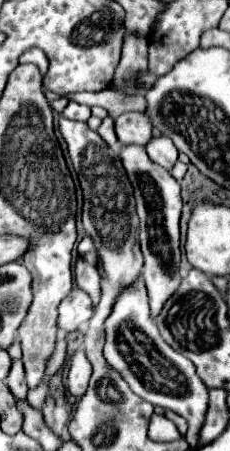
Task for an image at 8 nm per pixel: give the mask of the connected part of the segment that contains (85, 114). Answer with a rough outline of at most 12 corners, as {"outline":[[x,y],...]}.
{"outline":[[69,101],[61,113],[65,119],[87,121],[91,108]]}

